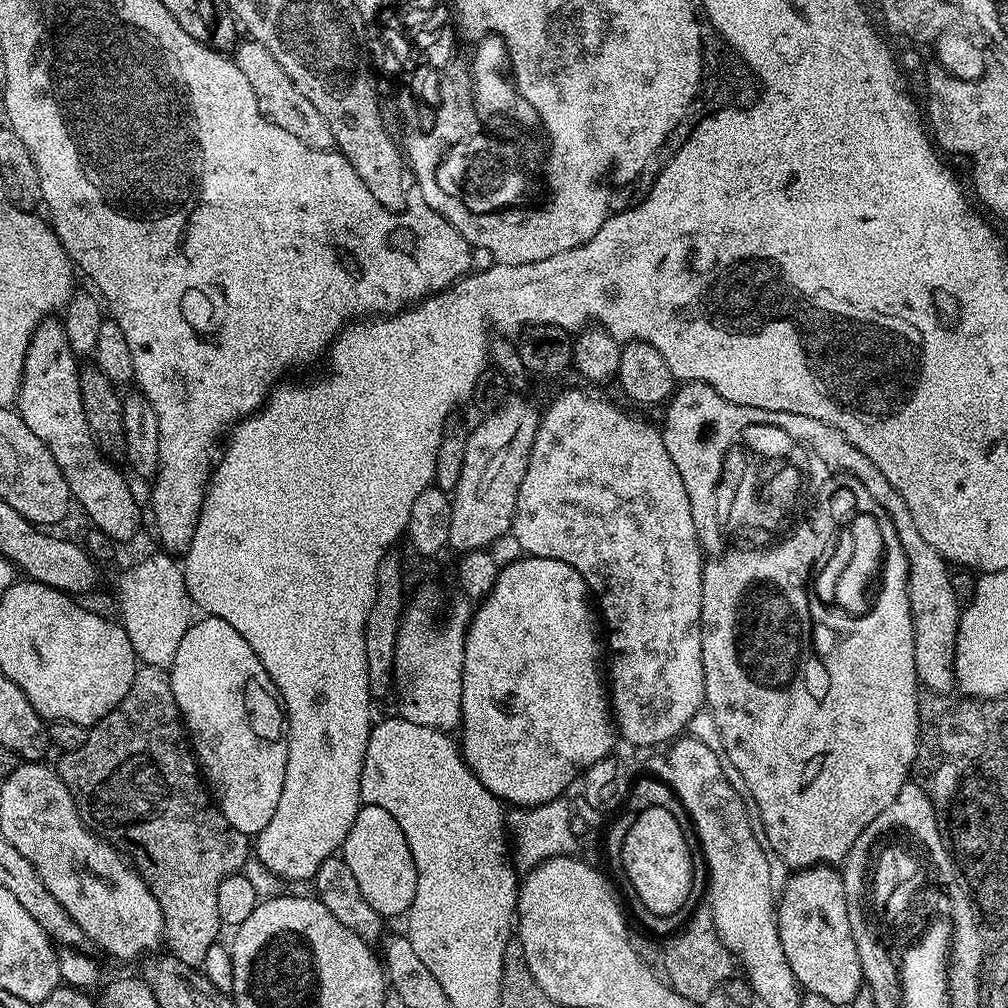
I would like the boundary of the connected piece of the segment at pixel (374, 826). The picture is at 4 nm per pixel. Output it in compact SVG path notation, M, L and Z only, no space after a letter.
M373 804L363 805L355 816L354 825L351 826L350 833L340 850L350 868L351 876L362 890L362 898L366 898L366 902L370 902L370 906L374 906L374 910L378 910L385 918L396 916L399 912L400 915L407 913L411 905L408 903L408 892L413 892L412 888L408 888L408 884L412 884L412 876L417 874L414 870L413 855L404 852L404 848L407 847L406 840L396 840L396 832L388 832L388 828L392 828L394 823L396 823L394 818L391 818L383 808Z

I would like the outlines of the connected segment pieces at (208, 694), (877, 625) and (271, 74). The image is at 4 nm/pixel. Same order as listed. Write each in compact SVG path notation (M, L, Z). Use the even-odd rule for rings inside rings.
M220 630L216 638L186 638L178 646L174 656L180 656L172 663L171 671L184 672L178 676L178 684L188 693L183 696L180 690L174 691L174 702L180 705L184 726L189 737L195 738L190 747L195 755L199 771L215 799L215 804L222 814L242 834L255 838L261 830L270 823L270 818L278 807L278 800L282 795L284 770L284 743L281 736L280 712L277 711L276 697L272 686L264 675L263 668L256 663L254 650L250 650L250 642L238 634L238 630ZM216 732L228 732L228 740L232 743L232 760L216 760L210 749L215 746Z
M880 514L878 515L878 521L878 527L882 530L882 542L887 543L887 559L880 566L884 573L882 592L874 597L872 609L864 615L852 617L849 621L840 617L832 623L832 637L828 640L828 644L824 644L824 654L820 656L820 660L816 660L816 656L808 655L808 646L792 648L792 640L790 638L780 640L780 632L776 632L776 636L764 636L762 648L766 648L766 660L772 660L772 644L776 644L776 652L786 653L784 655L784 664L776 664L776 668L764 670L768 674L768 676L764 676L764 682L762 680L754 682L754 680L750 680L750 678L746 678L742 674L740 660L736 660L730 654L732 639L728 635L732 633L734 612L725 604L702 604L702 614L700 615L701 625L707 628L702 642L704 703L707 711L712 711L712 720L716 723L717 730L720 731L721 745L719 744L719 747L722 749L724 756L730 758L734 770L738 770L738 774L744 783L744 792L750 797L754 808L754 803L756 803L756 808L760 811L758 824L762 829L763 839L766 841L771 855L773 857L780 856L781 862L789 864L792 868L804 868L801 872L796 872L789 878L784 893L779 893L776 906L778 938L782 938L782 950L786 950L786 962L790 962L790 970L794 970L794 978L800 983L804 992L822 994L822 998L827 998L829 1002L834 1002L837 1006L851 1005L852 1000L858 994L858 990L864 984L864 975L858 958L858 947L854 946L854 934L850 934L850 920L847 918L846 890L844 889L845 877L837 869L836 873L834 869L827 868L824 864L839 865L843 862L848 856L848 851L854 846L855 840L862 834L862 830L866 830L866 826L870 826L870 822L874 822L874 818L878 818L878 814L882 814L882 810L886 810L886 806L890 806L890 802L894 802L894 798L898 798L898 790L902 790L902 786L907 784L904 771L908 768L908 761L912 758L913 740L917 728L915 709L913 708L913 703L916 700L914 688L917 684L917 678L914 666L914 634L912 633L912 615L910 614L910 594L908 593L908 559L906 558L906 550L902 550L902 542L898 542L898 534L894 530L892 519Z
M244 38L244 41L241 39L235 45L234 59L238 70L246 74L246 82L250 82L264 115L272 123L286 130L286 134L294 134L298 142L306 142L306 146L314 150L326 152L333 147L334 134L330 134L326 118L322 118L322 114L318 114L314 107L314 102L310 102L310 98L306 98L306 94L299 92L294 82L290 82L286 70L278 66L278 58L274 58L274 54L270 54L266 46L251 38Z

